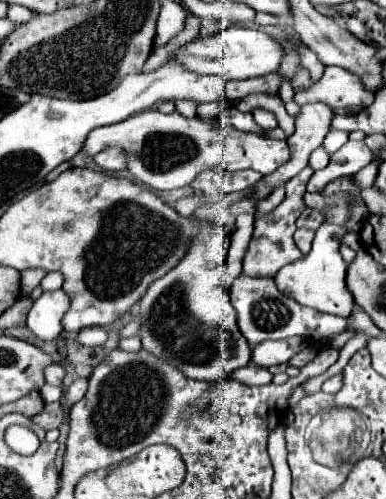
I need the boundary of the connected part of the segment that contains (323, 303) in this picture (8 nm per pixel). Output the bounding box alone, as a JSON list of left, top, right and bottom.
[276,224,356,318]

